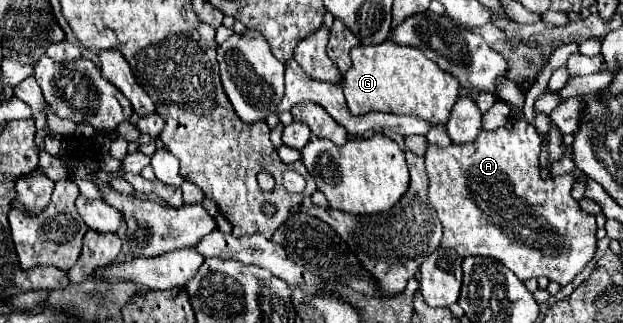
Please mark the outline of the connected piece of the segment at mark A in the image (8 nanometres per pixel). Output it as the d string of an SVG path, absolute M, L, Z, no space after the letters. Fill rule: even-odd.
M509 118L507 124L497 130L481 130L477 140L467 144L449 144L447 148L429 144L425 152L425 168L429 178L427 198L443 224L443 238L439 246L445 250L455 250L461 258L495 258L523 282L545 276L561 286L569 284L595 254L597 224L595 216L585 212L571 196L575 178L571 174L541 178L539 156L539 132L531 124L515 118Z

